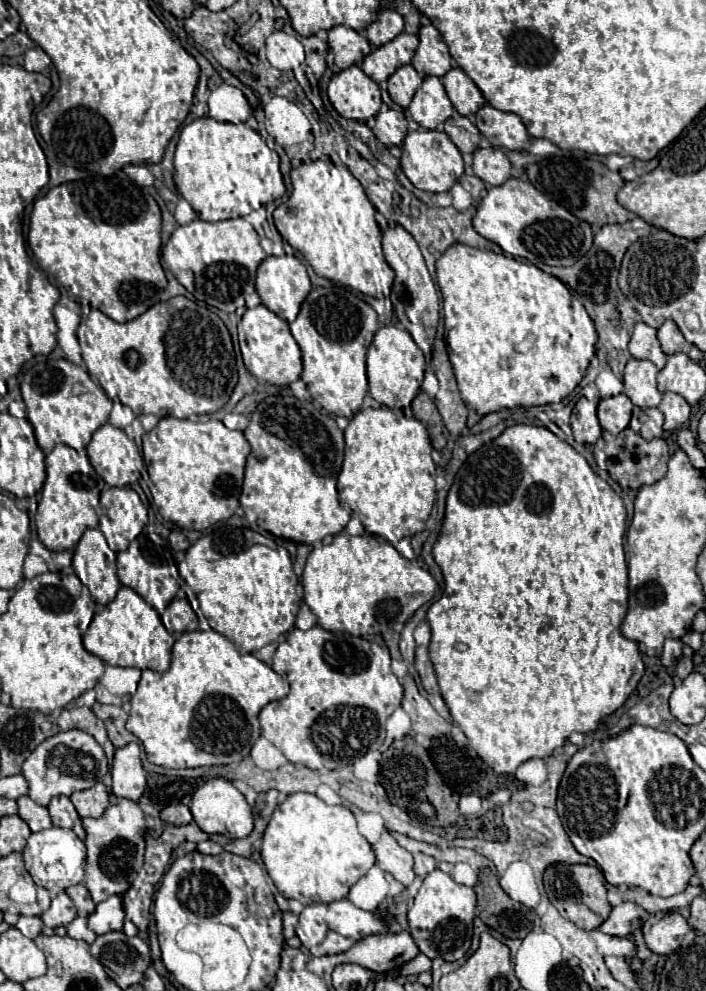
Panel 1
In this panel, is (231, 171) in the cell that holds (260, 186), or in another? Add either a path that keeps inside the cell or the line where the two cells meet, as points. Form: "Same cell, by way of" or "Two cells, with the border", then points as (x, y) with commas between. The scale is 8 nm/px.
Same cell, by way of (245, 183)

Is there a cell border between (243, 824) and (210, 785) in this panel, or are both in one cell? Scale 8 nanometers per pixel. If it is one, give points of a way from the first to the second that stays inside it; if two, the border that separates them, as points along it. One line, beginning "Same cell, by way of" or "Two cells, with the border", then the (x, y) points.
Same cell, by way of (243, 820), (230, 819), (217, 809)

